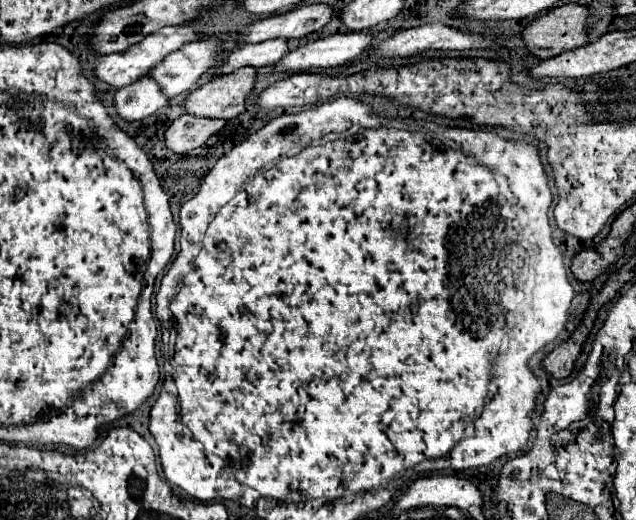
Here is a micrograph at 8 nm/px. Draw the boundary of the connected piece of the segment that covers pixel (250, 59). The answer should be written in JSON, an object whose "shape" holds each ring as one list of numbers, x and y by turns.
{"shape":[[269,39,269,41,261,41,253,45,243,45,223,61,217,73,231,73,245,65,251,65,257,69,275,65,281,57,285,57,285,53,289,53,285,39]]}

